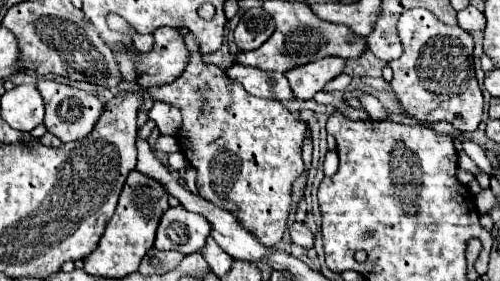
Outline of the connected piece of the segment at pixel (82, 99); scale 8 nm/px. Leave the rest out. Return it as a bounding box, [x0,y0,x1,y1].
[36,79,104,141]

